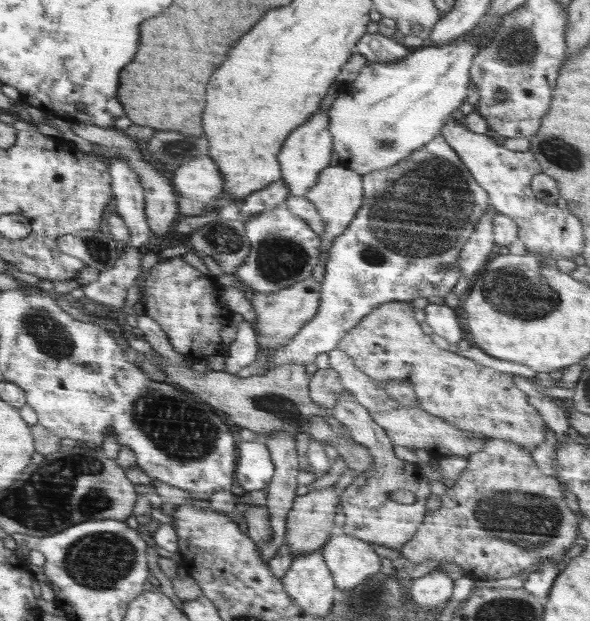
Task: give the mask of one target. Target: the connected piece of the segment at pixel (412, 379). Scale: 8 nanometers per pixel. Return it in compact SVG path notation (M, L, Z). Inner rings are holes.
M392 301L377 306L362 322L357 323L349 334L338 344L354 365L373 380L385 387L388 381L410 382L418 400L425 400L427 410L437 410L438 418L460 428L487 436L514 442L516 445L533 452L539 444L545 442L545 422L538 411L531 406L526 392L523 392L513 380L514 375L503 373L487 366L481 366L472 359L459 356L455 352L441 350L430 336L421 329L414 318L414 305L411 301Z

